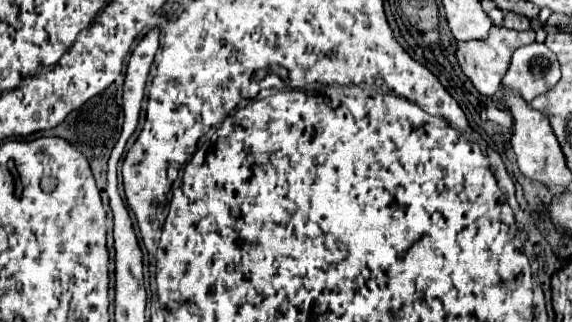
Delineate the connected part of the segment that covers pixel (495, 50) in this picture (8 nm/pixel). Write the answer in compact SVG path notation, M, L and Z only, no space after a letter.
M492 25L488 39L458 43L458 49L456 49L458 65L462 67L466 77L474 83L474 87L482 95L494 95L500 89L500 83L502 83L502 77L506 75L506 69L510 67L510 57L514 53L514 49L518 49L522 45L530 45L534 41L536 41L536 33L532 29L528 29L528 31L514 31L514 29L508 29L504 25L502 27Z

